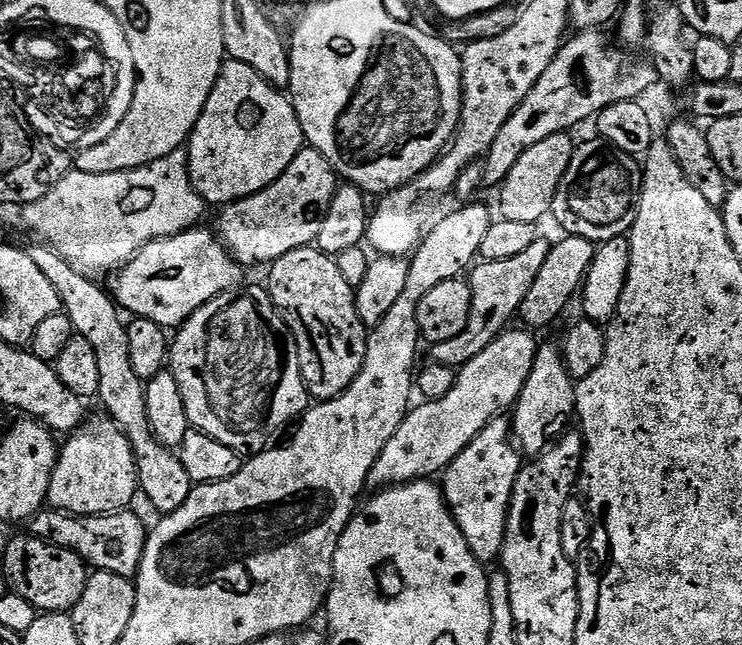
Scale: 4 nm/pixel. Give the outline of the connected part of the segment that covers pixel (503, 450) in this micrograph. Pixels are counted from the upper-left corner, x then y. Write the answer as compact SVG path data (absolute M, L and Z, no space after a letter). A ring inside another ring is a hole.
M497 418L442 473L444 503L452 511L474 558L485 566L491 565L491 560L499 561L504 551L508 508L521 467L522 453L514 443L512 425L507 419Z

